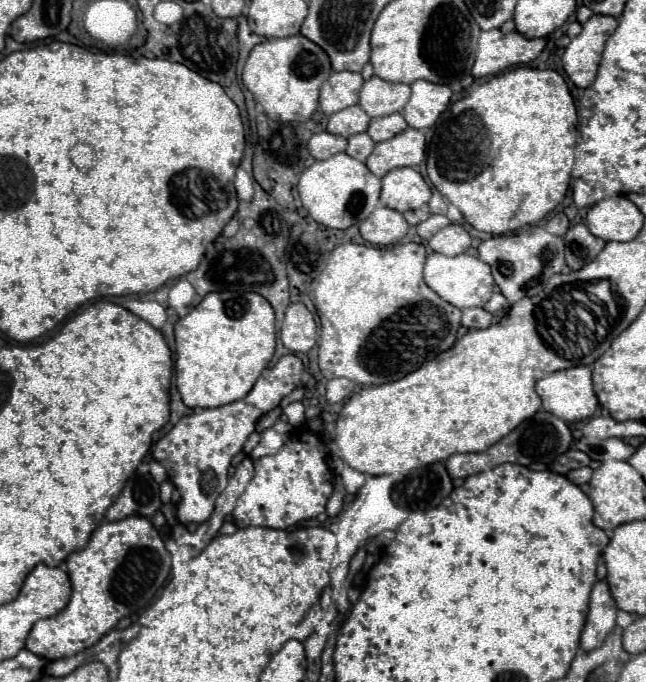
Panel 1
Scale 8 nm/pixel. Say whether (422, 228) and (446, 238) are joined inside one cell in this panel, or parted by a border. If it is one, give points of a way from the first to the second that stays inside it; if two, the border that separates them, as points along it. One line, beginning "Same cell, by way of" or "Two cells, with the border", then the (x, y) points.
Two cells, with the border (426, 240), (429, 240), (435, 233), (438, 233), (451, 223)

